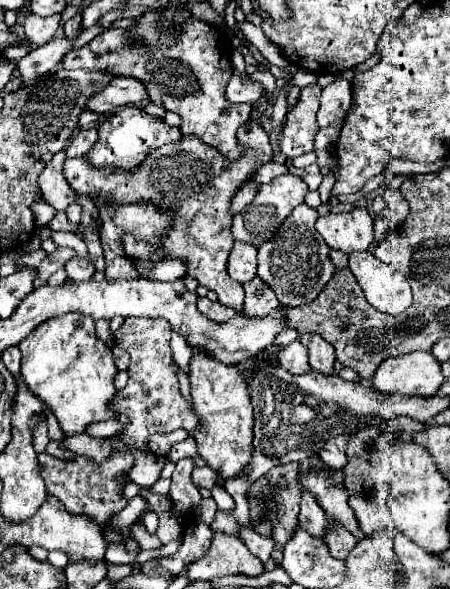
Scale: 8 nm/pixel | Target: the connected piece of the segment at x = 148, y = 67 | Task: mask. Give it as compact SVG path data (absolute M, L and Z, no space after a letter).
M202 20L184 22L182 38L170 48L166 46L142 46L126 38L126 30L112 28L98 34L80 50L70 50L60 62L68 70L102 70L114 76L130 76L144 82L152 104L180 114L180 132L184 136L196 136L208 146L220 150L228 160L238 160L244 148L238 144L236 130L250 120L252 104L228 102L224 90L232 76L232 46L226 46L226 32L206 24Z

